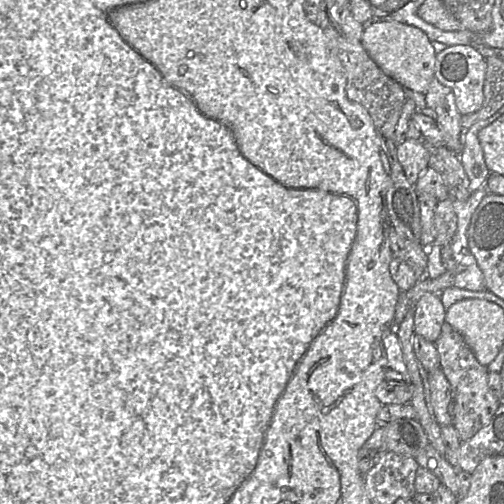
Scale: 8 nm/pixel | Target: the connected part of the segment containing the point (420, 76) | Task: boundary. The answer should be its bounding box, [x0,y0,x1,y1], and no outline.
[361,21,437,93]

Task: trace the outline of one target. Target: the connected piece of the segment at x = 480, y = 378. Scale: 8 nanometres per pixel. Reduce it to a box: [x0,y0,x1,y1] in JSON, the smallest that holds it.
[434,322,503,442]

